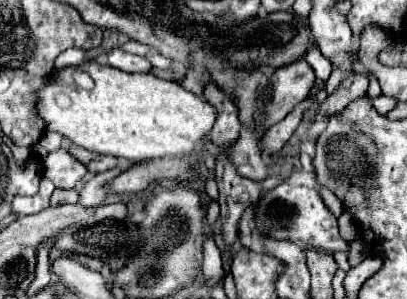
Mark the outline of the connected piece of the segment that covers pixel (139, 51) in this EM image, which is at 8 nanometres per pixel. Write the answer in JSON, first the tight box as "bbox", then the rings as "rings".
{"bbox":[121,40,149,58],"rings":[[[133,40],[125,43],[123,46],[121,46],[121,48],[126,52],[143,56],[145,58],[149,54],[149,46],[140,44],[139,42],[135,42]]]}

